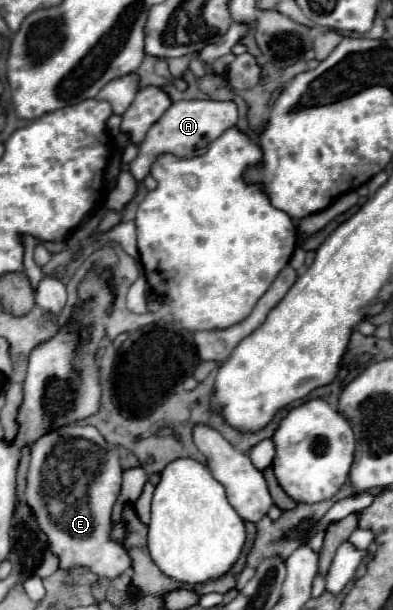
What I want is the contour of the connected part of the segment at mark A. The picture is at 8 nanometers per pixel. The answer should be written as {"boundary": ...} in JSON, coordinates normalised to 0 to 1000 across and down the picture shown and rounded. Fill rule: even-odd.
{"boundary":[[[458,164],[443,167],[417,190],[377,213],[372,226],[351,239],[351,256],[331,266],[336,289],[356,298],[382,284],[387,266],[412,252],[443,252],[458,259],[499,256],[499,249],[519,249],[539,230],[550,230],[565,216],[601,207],[606,200],[606,174],[595,167],[565,164]]]}

